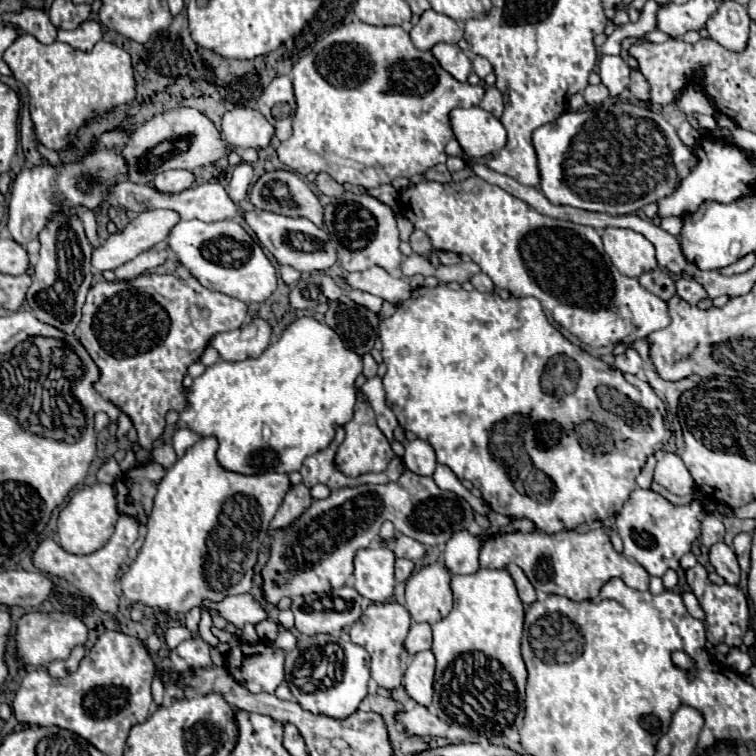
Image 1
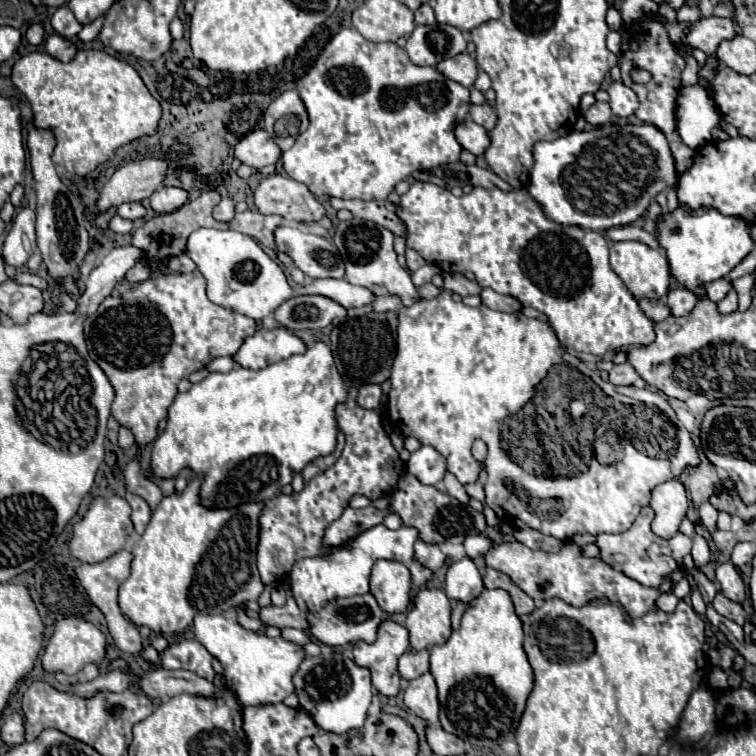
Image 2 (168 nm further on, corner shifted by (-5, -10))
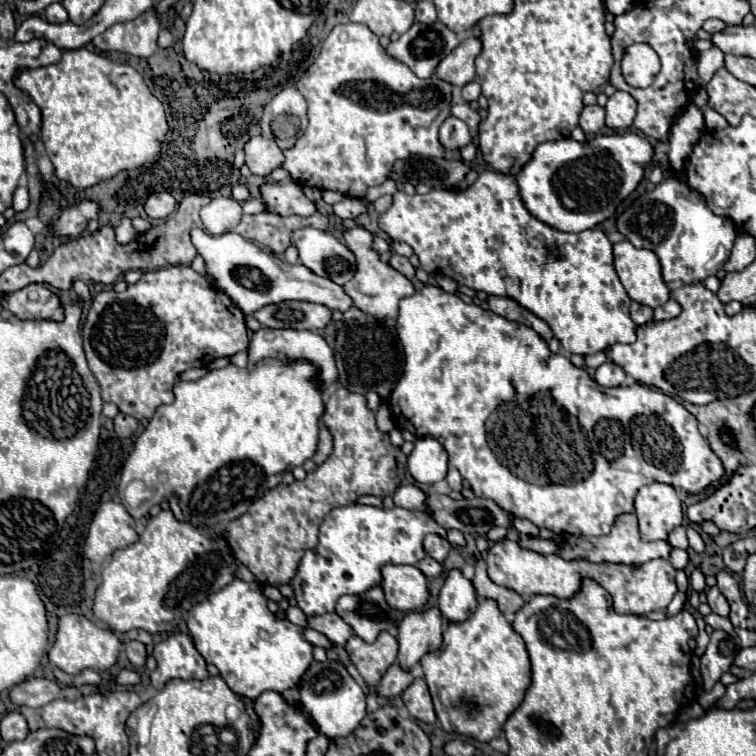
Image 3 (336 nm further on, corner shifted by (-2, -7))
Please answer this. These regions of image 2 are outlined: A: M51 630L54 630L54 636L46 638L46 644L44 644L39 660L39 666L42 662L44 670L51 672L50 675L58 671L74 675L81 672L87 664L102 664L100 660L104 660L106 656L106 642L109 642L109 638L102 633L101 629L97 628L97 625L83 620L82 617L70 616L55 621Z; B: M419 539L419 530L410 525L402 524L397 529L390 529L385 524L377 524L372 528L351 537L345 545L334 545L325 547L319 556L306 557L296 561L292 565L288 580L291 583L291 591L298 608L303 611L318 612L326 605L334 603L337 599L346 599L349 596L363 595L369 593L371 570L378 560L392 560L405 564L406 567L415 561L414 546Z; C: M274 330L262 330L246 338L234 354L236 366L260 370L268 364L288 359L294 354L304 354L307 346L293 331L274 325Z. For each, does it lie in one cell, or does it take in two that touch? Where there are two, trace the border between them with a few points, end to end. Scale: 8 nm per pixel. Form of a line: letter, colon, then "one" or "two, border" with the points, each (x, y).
A: one
B: one
C: one

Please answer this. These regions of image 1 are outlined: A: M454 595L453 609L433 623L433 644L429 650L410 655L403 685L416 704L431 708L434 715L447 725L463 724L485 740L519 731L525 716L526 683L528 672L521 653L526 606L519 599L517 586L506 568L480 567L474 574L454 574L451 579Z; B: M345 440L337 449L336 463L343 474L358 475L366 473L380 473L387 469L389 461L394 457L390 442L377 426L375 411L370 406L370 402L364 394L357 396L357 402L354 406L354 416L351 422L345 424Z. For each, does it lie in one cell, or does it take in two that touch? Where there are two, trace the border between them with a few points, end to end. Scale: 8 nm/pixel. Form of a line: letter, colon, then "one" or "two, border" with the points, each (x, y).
A: two, border (429, 649), (435, 658), (431, 707)
B: one

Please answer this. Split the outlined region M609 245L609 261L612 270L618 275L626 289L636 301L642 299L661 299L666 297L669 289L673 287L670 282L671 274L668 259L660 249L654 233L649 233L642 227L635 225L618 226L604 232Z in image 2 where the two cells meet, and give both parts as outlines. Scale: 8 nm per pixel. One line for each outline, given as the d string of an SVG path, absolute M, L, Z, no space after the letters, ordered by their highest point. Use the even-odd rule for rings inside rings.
M635 225L618 226L617 228L610 228L604 232L610 242L613 241L635 241L642 242L650 248L659 250L658 240L655 240L654 233L649 233L642 227Z
M613 241L609 245L609 261L612 270L618 275L626 289L636 301L642 299L661 299L666 297L669 289L673 287L670 282L671 274L668 259L665 253L659 248L650 248L642 242L635 241Z

